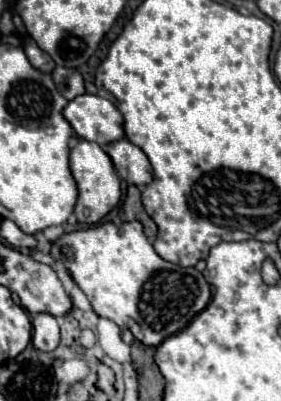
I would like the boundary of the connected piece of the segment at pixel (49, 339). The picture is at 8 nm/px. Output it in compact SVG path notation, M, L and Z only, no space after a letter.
M51 314L33 318L33 346L41 352L53 352L59 346L59 324Z

